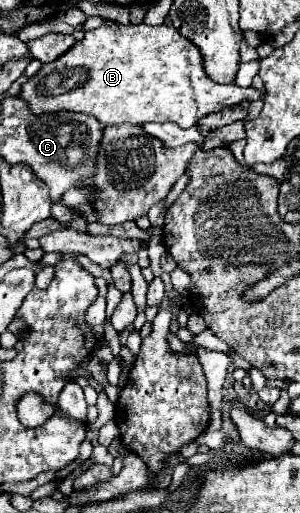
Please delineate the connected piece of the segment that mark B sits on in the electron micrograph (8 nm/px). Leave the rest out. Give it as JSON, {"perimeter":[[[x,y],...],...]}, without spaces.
{"perimeter":[[[103,23],[101,27],[87,31],[83,41],[77,41],[71,51],[61,55],[55,63],[43,65],[39,73],[27,79],[21,85],[19,97],[29,105],[33,115],[45,113],[59,113],[59,111],[73,111],[73,113],[89,113],[103,125],[121,125],[121,123],[165,123],[173,121],[179,127],[187,129],[197,125],[203,115],[215,113],[223,107],[239,105],[243,99],[255,101],[263,97],[257,89],[241,89],[237,85],[217,85],[203,75],[201,55],[199,49],[183,39],[179,31],[167,25],[151,27],[151,25],[117,25],[117,23]]]}

